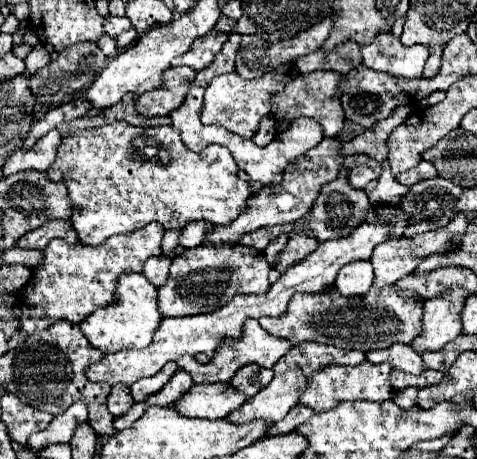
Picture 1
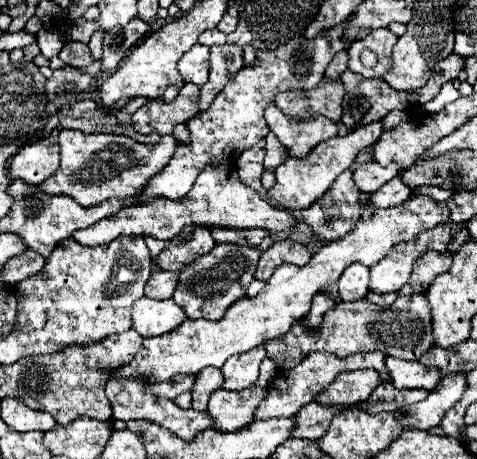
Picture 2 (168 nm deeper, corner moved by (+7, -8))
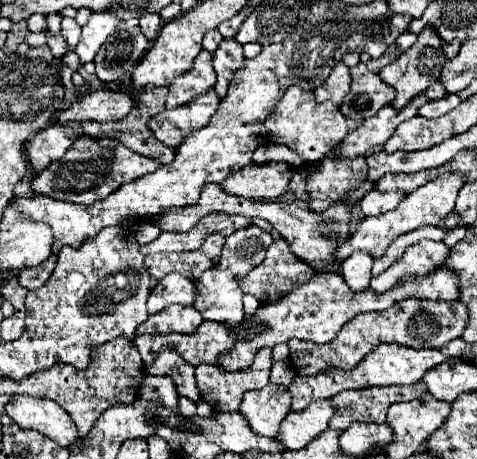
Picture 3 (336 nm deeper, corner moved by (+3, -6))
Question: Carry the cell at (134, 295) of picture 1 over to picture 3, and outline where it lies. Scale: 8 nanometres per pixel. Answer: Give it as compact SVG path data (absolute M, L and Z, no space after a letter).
M167 306L137 326L137 334L191 334L203 322L201 314L193 306Z

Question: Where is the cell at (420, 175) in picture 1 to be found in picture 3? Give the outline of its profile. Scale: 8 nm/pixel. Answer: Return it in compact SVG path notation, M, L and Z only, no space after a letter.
M373 188L371 192L367 192L363 196L363 200L359 202L361 206L361 212L365 216L379 216L387 210L395 210L395 206L403 200L403 192L399 190L393 190L393 192L379 192L377 188Z

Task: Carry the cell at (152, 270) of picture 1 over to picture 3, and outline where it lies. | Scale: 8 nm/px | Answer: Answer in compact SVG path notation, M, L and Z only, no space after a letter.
M167 274L157 286L151 290L147 300L149 312L159 312L169 304L185 304L191 306L195 298L195 286L189 278L181 274Z

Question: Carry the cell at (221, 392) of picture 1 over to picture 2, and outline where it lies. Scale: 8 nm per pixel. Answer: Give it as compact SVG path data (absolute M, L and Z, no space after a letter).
M249 386L243 392L227 392L219 388L209 400L207 412L215 420L215 428L223 432L237 432L253 422L253 412L257 404L267 396L265 388Z

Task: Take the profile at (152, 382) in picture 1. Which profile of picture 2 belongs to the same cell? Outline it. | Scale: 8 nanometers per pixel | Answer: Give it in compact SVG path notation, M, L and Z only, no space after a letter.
M175 376L167 382L159 382L149 386L149 392L153 392L155 396L167 396L167 398L175 398L183 392L189 392L195 384L195 376Z

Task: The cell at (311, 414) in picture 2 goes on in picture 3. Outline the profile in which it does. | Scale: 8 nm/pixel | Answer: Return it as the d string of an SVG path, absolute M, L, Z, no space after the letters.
M423 382L413 386L373 386L365 390L345 390L331 398L335 416L329 420L331 430L345 430L351 422L383 422L387 408L395 402L409 402L427 392Z

